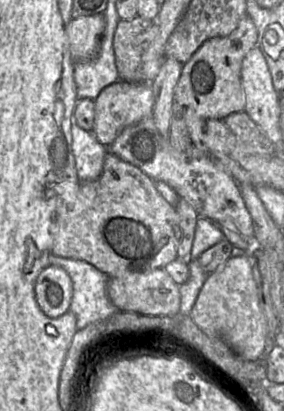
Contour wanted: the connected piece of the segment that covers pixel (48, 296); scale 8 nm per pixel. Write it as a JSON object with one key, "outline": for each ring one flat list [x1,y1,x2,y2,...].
{"outline":[[50,265,38,275,35,284,36,301,49,318,58,318,69,311,72,296,72,280,63,268]]}

